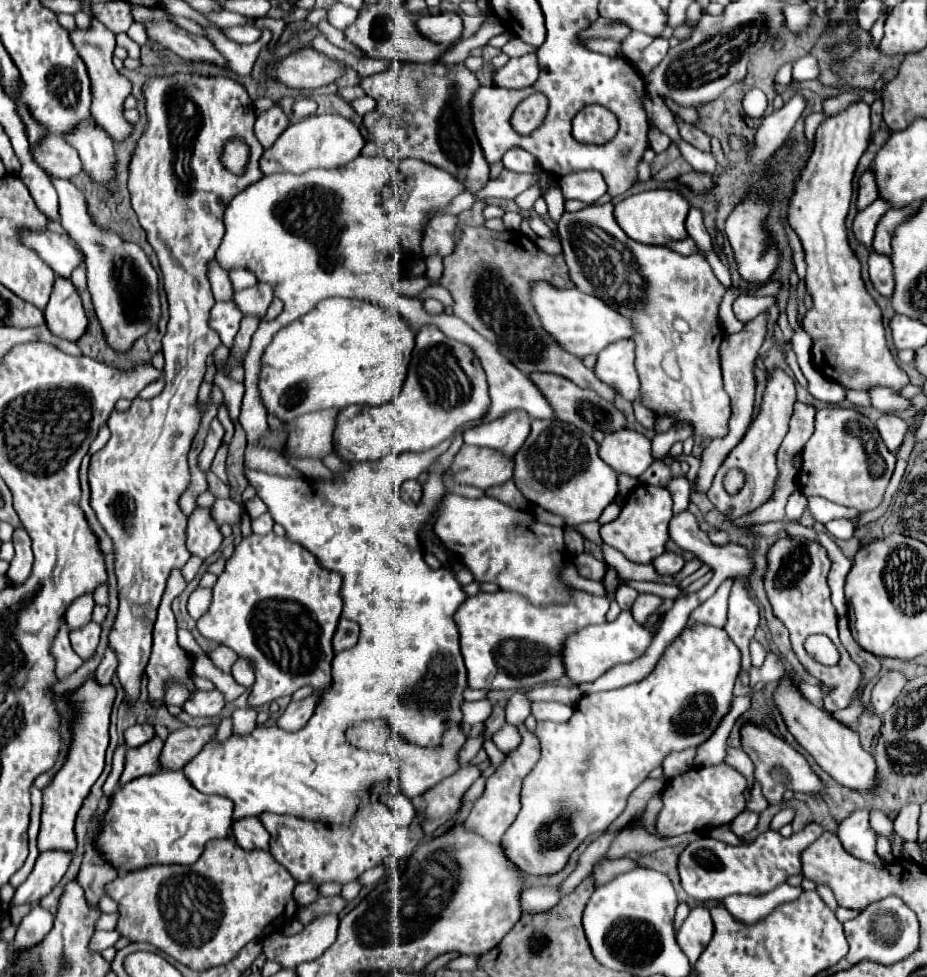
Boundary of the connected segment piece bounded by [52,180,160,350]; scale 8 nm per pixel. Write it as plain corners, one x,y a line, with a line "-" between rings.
68,180
52,182
60,202
60,222
70,238
76,242
76,246
86,254
88,290
92,294
92,304
106,334
106,340
116,350
128,350
136,338
146,334
150,326
160,320
158,274
140,246
124,242
118,234
106,232
92,224
84,196
74,184
70,184

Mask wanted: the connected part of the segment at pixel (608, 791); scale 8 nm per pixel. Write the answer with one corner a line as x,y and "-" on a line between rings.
698,624
680,632
644,680
624,688
582,696
574,716
566,724
538,724
536,736
542,744
542,758
524,778
522,810
500,840
506,858
524,874
558,874
586,836
604,832
624,812
630,792
636,790
650,770
658,768
670,752
694,748
714,734
722,718
730,712
738,666
740,654
728,634
722,628

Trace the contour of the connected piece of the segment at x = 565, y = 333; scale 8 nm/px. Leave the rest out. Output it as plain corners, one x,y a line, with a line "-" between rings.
532,282
530,284
530,300
534,312
544,328
544,332
564,346
574,356
588,356
598,354
610,342
632,338
632,326
622,318
616,310
610,310
602,300
584,294
576,288
556,288
550,282

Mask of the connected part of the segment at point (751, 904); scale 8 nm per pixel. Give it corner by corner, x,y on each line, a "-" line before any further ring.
782,884
764,896
738,896
738,894
728,896
724,900
724,906
736,919
751,925
770,916
770,912
774,908
778,908
780,904
790,902
792,898
798,898
800,892
802,892
800,888
794,888
790,884

